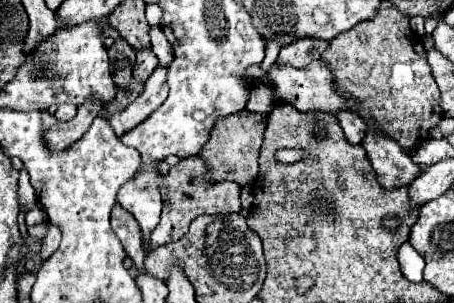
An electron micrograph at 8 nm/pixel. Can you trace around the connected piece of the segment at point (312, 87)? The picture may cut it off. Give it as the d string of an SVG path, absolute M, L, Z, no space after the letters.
M322 59L310 63L310 67L304 67L302 71L298 71L294 67L272 65L270 73L264 73L264 69L260 65L254 65L248 71L248 79L252 83L256 83L258 79L272 79L272 85L274 85L274 91L276 91L276 103L290 103L298 111L304 111L304 113L306 111L326 111L326 113L334 115L340 109L348 109L348 111L358 113L358 103L348 99L348 97L344 97L340 91L336 91L334 75L332 75L330 67Z

